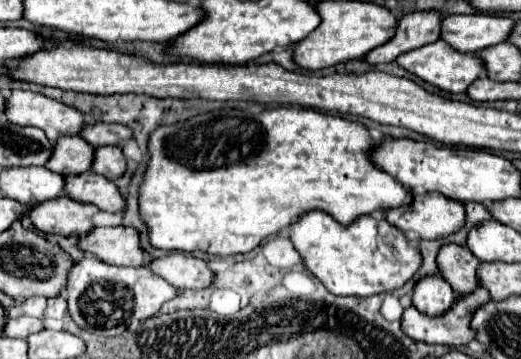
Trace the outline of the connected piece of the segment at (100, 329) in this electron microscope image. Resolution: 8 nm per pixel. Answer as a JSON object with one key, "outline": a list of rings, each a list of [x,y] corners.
{"outline":[[[84,256],[80,262],[74,262],[68,272],[68,284],[64,286],[64,296],[72,320],[82,328],[98,336],[120,336],[130,316],[136,320],[146,320],[158,314],[162,302],[176,296],[176,288],[164,278],[156,276],[146,268],[124,268],[110,266],[98,258]]]}

